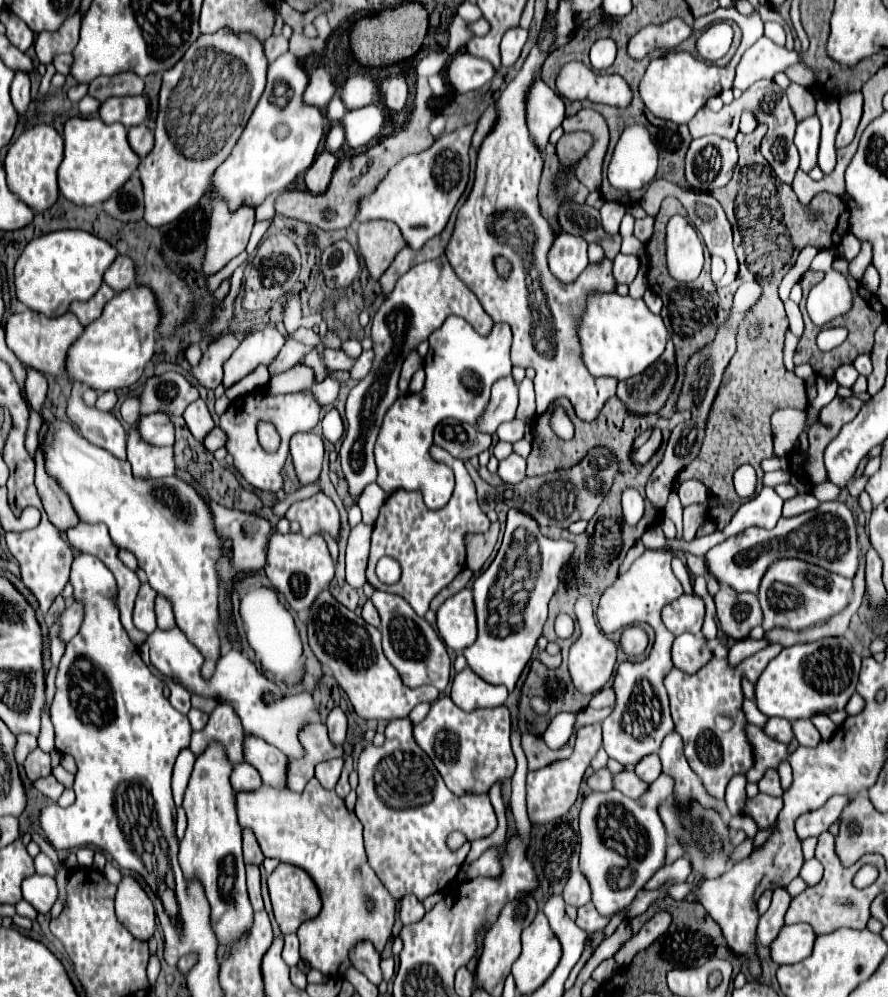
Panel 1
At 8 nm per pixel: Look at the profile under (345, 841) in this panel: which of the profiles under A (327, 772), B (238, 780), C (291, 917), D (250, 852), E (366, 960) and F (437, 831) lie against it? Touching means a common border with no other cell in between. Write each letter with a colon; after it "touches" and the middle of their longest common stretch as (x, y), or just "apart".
A: touches (321, 785)
B: touches (249, 790)
C: touches (315, 884)
D: touches (256, 840)
E: touches (358, 942)
F: touches (367, 859)

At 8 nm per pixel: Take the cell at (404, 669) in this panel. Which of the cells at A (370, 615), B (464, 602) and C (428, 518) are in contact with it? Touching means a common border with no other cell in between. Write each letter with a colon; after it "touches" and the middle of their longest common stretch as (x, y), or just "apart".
A: touches (375, 607)
B: touches (440, 637)
C: touches (403, 598)

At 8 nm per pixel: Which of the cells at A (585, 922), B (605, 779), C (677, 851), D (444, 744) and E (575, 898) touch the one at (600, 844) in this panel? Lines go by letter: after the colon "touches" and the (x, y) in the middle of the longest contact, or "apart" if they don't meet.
A: touches (599, 912)
B: touches (601, 791)
C: touches (665, 853)
D: apart
E: touches (587, 882)

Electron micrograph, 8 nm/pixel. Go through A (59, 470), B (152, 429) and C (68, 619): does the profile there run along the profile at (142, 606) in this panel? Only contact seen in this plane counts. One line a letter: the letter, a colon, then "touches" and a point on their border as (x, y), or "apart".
A: touches (153, 587)
B: apart
C: apart

